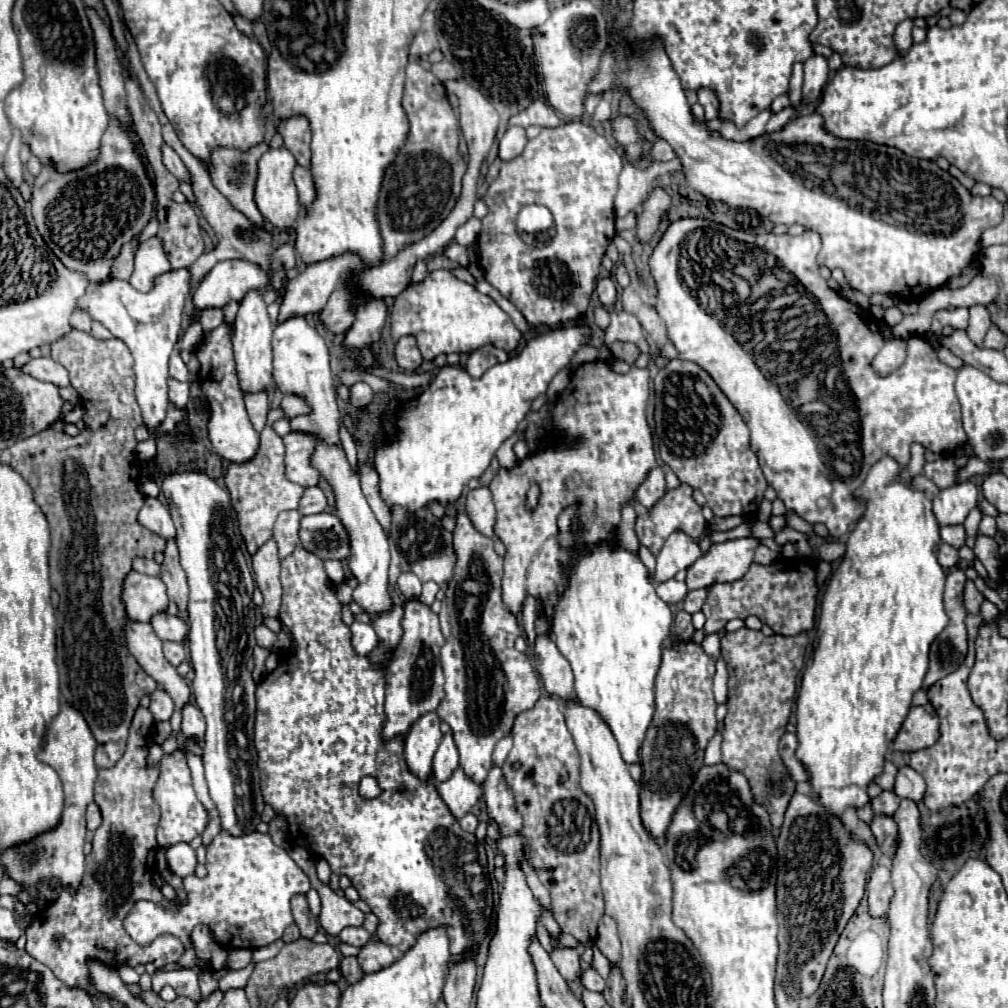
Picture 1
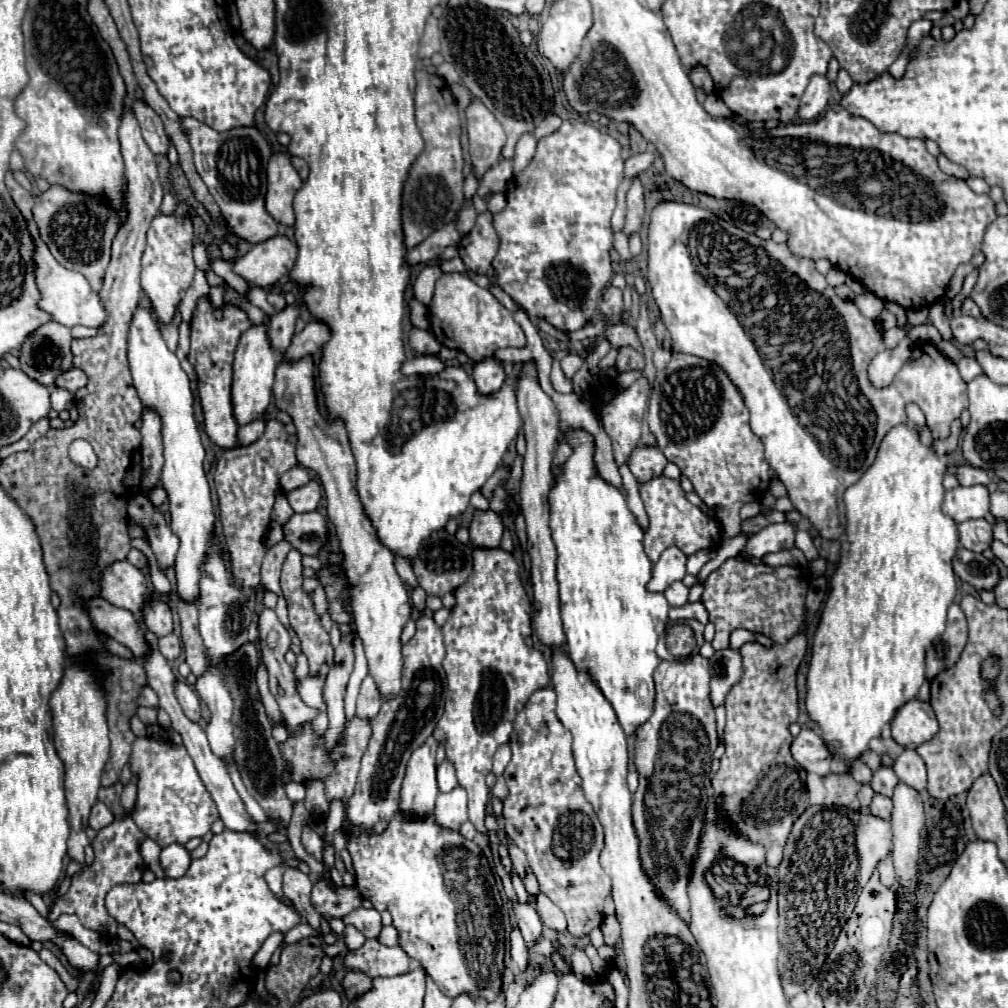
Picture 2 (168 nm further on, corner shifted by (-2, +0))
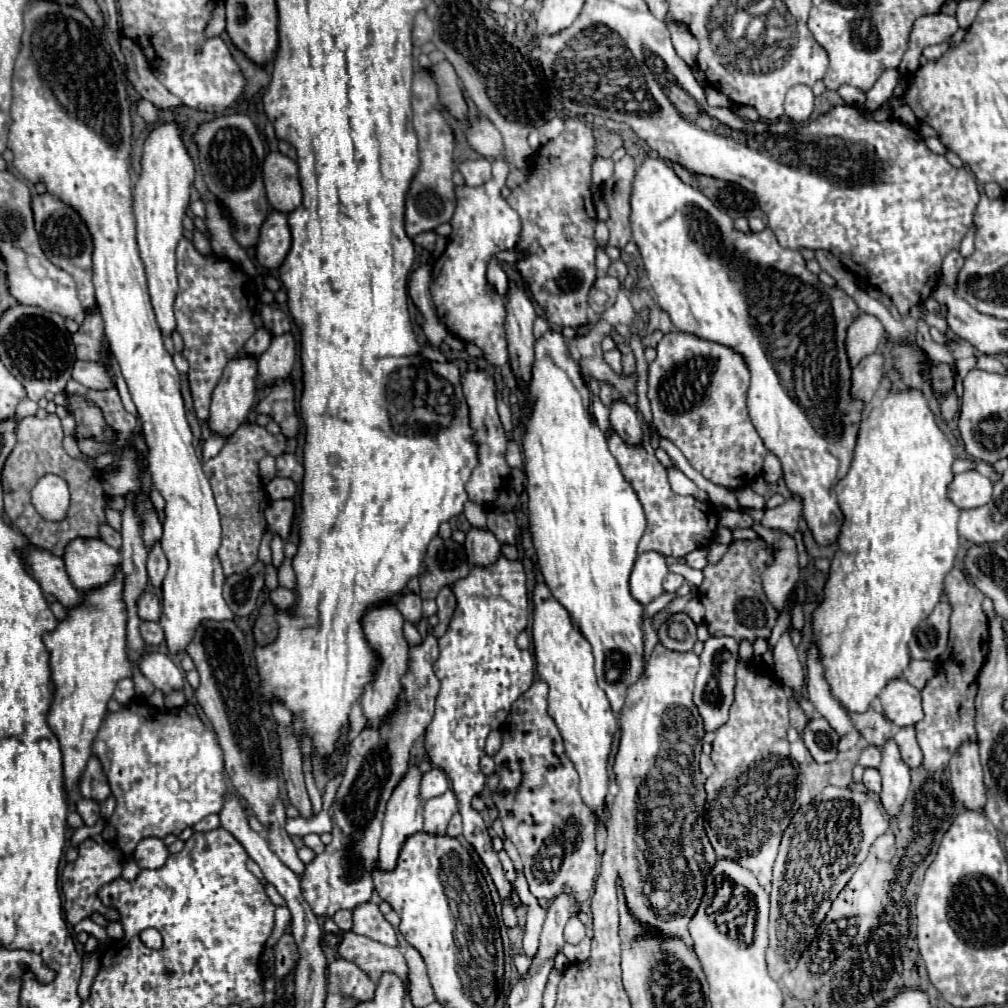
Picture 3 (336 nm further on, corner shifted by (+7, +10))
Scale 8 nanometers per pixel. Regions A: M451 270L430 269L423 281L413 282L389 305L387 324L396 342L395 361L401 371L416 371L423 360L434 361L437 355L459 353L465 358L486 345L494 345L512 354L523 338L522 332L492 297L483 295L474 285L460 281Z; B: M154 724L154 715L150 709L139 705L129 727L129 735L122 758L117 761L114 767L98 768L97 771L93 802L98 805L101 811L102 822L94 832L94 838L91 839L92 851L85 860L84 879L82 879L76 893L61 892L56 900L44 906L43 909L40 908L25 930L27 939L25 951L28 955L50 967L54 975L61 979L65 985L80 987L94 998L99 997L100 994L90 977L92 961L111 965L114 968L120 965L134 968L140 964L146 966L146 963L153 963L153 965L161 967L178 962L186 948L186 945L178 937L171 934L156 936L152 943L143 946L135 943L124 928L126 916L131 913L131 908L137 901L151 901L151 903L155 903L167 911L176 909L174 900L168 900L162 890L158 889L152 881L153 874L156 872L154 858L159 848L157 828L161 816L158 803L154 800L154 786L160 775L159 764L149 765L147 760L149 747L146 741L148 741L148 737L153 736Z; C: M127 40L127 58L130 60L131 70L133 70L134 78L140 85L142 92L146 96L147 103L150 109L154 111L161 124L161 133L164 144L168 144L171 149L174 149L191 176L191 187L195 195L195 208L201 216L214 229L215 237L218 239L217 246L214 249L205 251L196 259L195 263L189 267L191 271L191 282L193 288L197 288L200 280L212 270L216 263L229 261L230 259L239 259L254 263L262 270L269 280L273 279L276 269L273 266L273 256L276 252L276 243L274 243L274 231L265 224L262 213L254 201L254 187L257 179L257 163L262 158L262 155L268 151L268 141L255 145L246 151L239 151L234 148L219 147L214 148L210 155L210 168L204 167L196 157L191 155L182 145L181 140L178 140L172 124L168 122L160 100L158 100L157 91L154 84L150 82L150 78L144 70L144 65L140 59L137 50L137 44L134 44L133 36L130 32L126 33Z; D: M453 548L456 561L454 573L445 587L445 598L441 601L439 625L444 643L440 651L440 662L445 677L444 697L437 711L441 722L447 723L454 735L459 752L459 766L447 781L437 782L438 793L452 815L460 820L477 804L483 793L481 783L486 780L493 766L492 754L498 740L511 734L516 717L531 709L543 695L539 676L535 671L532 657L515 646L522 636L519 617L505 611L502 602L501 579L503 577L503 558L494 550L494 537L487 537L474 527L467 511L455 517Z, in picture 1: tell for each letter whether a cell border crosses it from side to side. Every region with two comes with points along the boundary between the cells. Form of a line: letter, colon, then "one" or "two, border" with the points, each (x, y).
A: two, border (396, 342), (402, 336), (410, 335), (415, 341), (423, 359)
B: one
C: two, border (209, 168), (209, 176), (214, 186), (251, 221), (258, 225), (265, 224)
D: two, border (458, 766), (476, 783), (480, 784)

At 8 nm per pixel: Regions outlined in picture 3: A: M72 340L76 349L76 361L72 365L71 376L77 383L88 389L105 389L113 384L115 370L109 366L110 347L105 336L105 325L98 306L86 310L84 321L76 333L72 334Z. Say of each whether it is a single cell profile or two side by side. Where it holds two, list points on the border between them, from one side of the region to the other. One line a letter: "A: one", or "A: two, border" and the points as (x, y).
A: two, border (76, 360), (90, 360), (104, 364), (113, 379)

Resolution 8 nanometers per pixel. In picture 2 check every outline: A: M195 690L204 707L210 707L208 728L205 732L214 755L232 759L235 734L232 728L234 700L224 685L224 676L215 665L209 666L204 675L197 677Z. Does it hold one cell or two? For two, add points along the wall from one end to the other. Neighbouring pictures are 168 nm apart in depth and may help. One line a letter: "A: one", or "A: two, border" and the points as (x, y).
A: one

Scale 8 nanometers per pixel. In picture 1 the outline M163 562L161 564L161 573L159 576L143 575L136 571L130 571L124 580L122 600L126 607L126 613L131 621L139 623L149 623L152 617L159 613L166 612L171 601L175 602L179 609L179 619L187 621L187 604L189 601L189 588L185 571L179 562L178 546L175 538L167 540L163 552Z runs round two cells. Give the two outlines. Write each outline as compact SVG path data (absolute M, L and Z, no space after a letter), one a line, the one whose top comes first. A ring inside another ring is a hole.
M175 538L167 540L163 552L163 562L161 564L161 573L159 575L163 583L166 584L168 596L175 602L179 609L179 619L187 621L187 604L189 601L189 588L185 571L179 562L178 546Z
M133 570L124 580L122 600L129 620L139 623L149 623L155 615L166 612L172 601L159 576Z

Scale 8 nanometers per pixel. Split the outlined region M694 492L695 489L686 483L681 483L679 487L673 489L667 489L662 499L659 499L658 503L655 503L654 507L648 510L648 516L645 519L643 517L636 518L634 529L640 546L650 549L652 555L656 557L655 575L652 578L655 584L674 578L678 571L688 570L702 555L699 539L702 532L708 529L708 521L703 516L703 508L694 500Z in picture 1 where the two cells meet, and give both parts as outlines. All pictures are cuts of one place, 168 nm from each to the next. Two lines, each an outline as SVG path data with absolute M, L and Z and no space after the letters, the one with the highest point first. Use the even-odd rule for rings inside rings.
M681 483L679 487L673 489L667 489L662 499L659 499L658 503L648 510L648 516L645 519L637 517L634 529L640 546L647 547L652 555L657 557L668 537L677 530L684 531L696 542L699 542L702 532L708 529L708 521L703 516L703 508L694 500L694 492L695 489L686 483Z
M682 530L672 532L656 557L655 575L652 581L657 584L674 578L678 571L688 570L701 555L699 542Z

